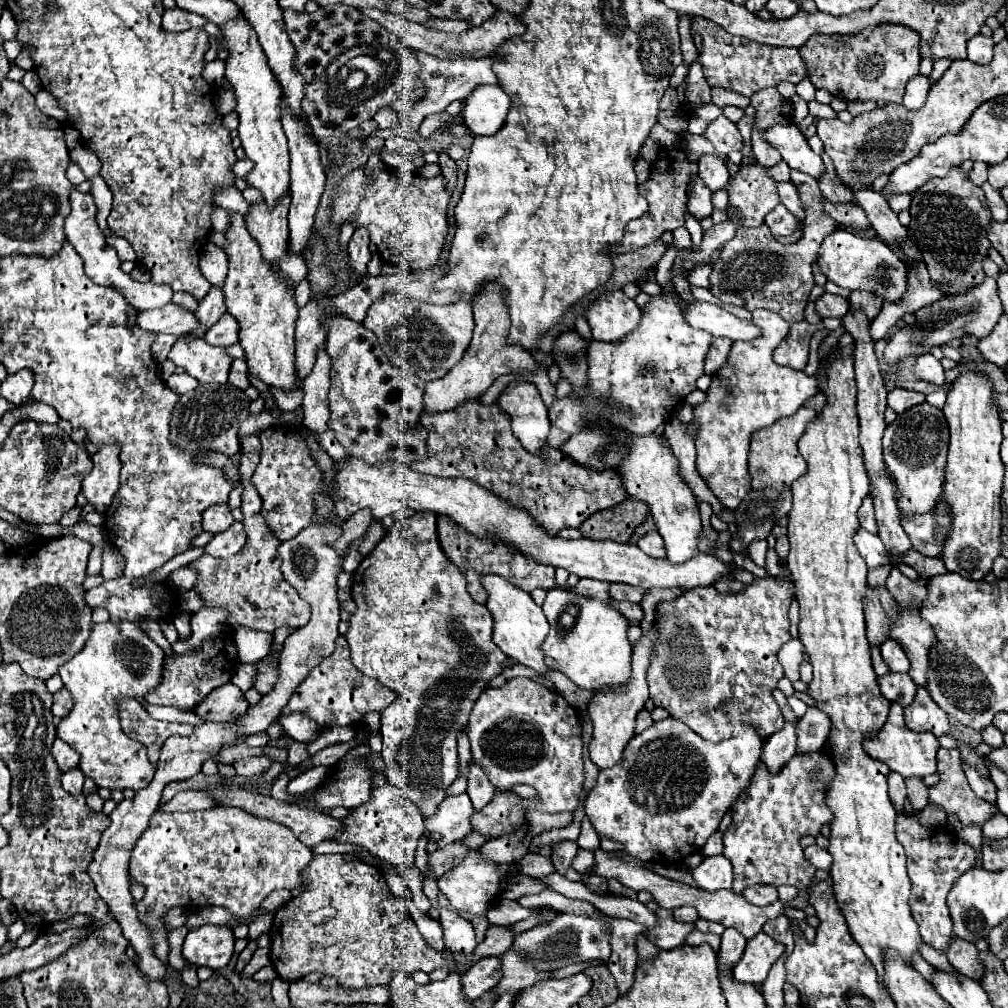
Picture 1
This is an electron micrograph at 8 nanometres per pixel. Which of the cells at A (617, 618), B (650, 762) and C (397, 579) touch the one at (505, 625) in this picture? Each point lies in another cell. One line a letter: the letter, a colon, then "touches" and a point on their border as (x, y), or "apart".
A: touches (544, 640)
B: apart
C: touches (493, 635)

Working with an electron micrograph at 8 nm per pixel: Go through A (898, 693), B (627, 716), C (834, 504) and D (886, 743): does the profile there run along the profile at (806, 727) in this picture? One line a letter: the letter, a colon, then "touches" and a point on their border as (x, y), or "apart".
A: apart
B: apart
C: touches (830, 721)
D: apart

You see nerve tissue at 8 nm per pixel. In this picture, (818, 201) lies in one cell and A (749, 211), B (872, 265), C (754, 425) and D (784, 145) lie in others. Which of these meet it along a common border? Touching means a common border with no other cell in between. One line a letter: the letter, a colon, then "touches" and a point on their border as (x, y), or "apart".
A: touches (750, 226)
B: touches (822, 242)
C: touches (775, 311)
D: touches (805, 172)

